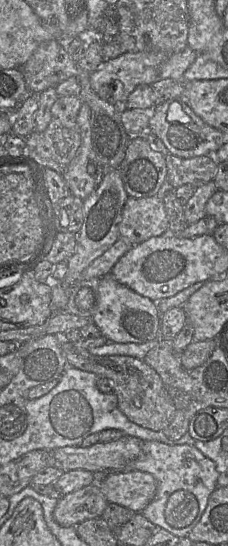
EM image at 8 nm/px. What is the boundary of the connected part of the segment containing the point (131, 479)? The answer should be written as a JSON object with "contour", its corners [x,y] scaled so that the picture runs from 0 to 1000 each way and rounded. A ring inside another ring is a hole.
{"contour":[[[596,861],[491,864],[439,872],[421,883],[478,921],[531,925],[588,940],[623,938],[675,912],[689,897],[689,883],[667,868]]]}

